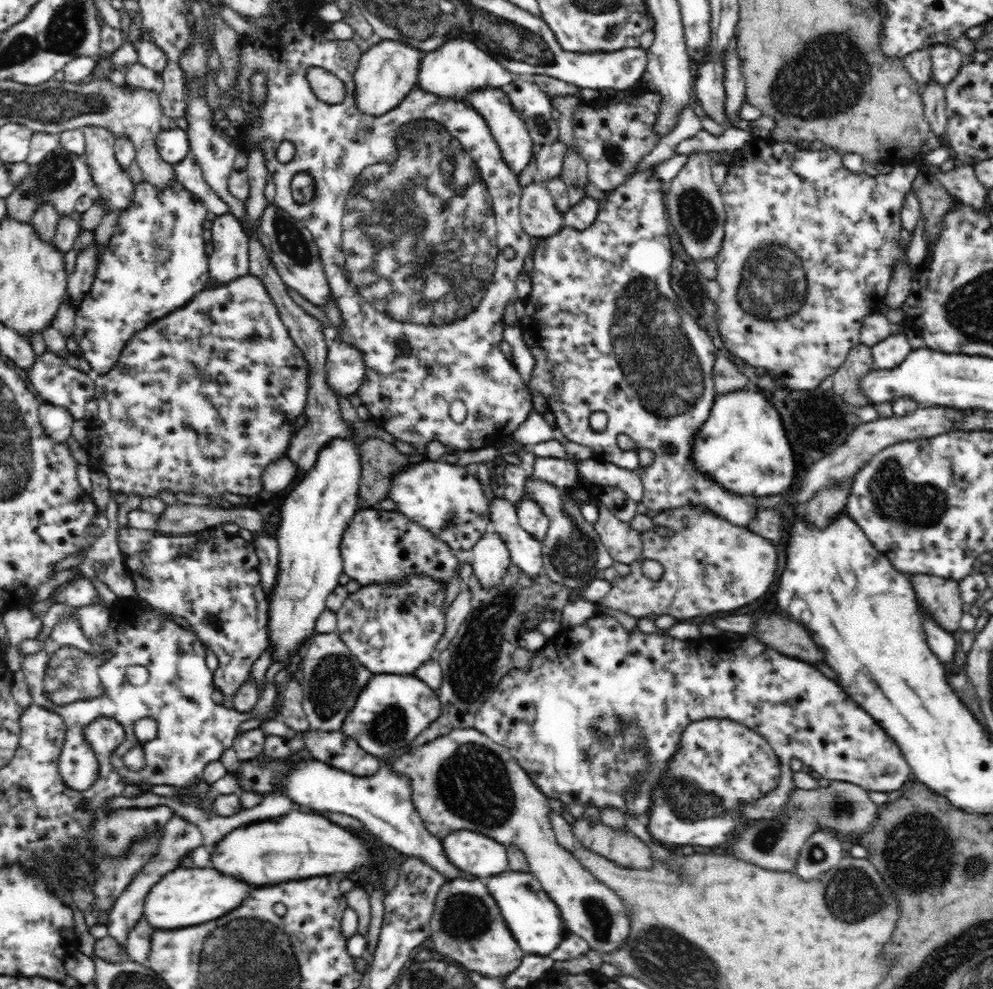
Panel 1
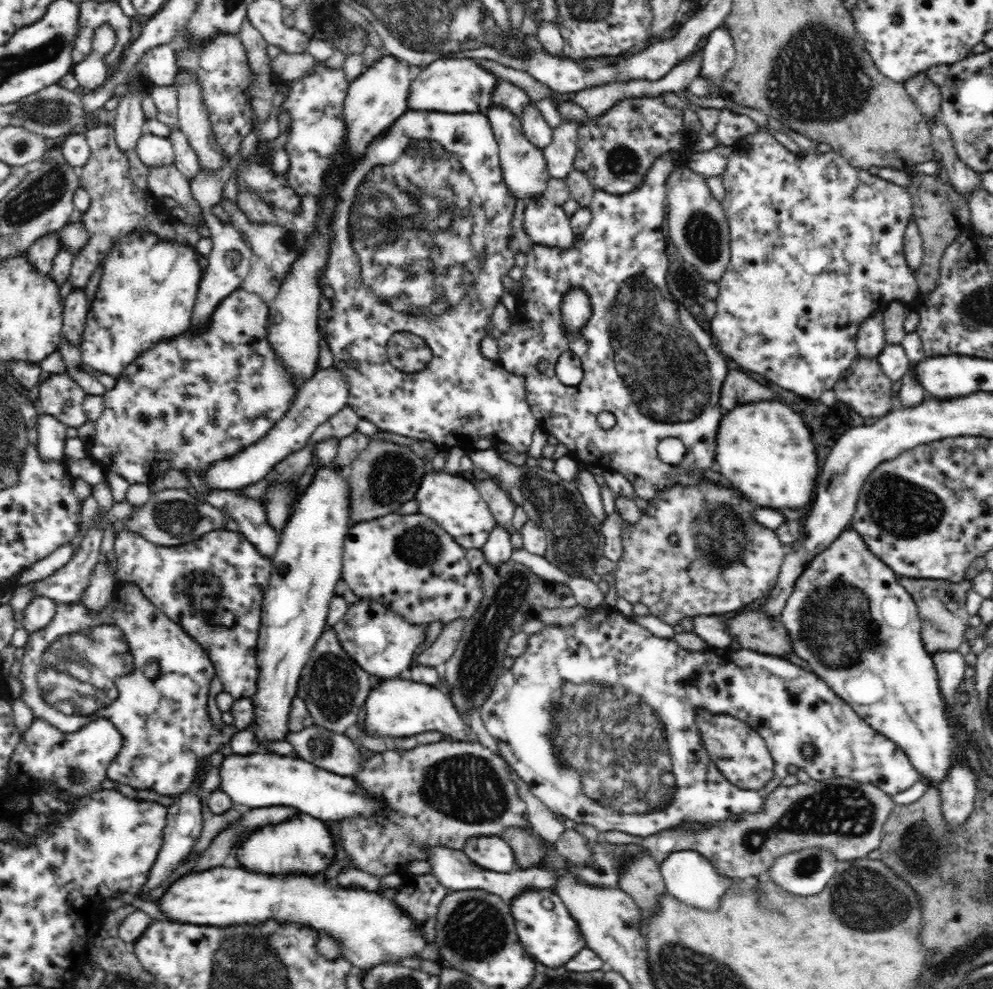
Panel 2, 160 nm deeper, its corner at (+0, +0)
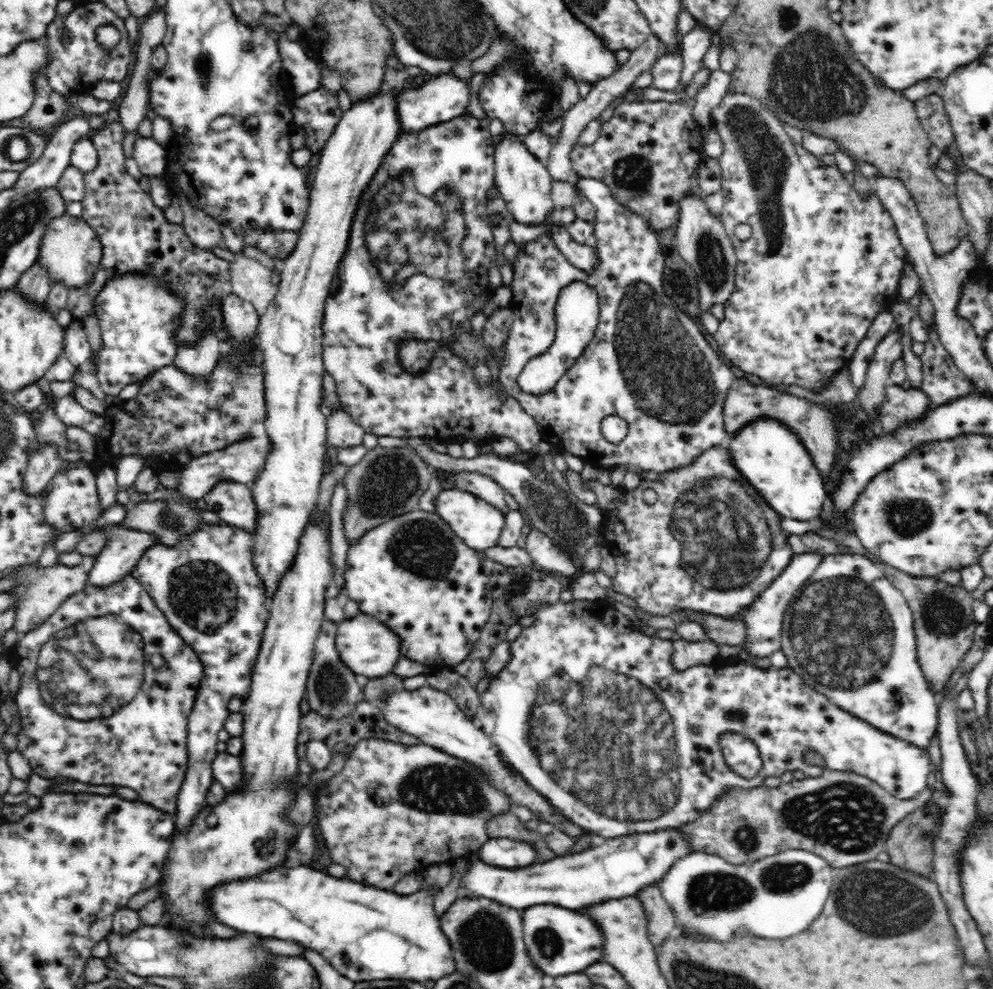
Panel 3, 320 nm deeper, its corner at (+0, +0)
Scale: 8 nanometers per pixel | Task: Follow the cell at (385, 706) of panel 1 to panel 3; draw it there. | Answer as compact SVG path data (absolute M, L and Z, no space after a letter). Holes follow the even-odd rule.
M428 686L416 688L414 691L403 690L400 687L386 696L381 708L386 708L386 712L381 712L381 716L384 716L384 720L388 721L393 728L415 736L422 744L442 750L456 758L462 758L464 762L474 763L479 770L486 772L487 778L499 790L503 790L504 795L512 799L512 806L528 808L540 818L541 822L559 827L560 831L572 836L574 840L588 834L576 824L569 822L562 814L557 814L548 803L548 799L542 798L516 769L506 765L506 761L492 739L481 729L474 718L470 718L462 711L449 694Z

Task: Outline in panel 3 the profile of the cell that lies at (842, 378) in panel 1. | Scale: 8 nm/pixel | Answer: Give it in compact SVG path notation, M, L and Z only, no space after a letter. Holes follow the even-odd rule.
M900 385L885 388L886 398L876 412L876 420L882 424L885 432L896 432L904 424L914 424L924 414L928 414L931 399L919 388L905 390Z

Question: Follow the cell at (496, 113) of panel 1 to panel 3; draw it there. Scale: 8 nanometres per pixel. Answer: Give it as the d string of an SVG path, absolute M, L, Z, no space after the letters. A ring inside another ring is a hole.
M504 131L499 135L503 138L495 147L495 179L494 184L504 200L510 216L526 226L544 226L549 215L556 206L551 196L552 175L546 163L534 156L523 143L522 136Z

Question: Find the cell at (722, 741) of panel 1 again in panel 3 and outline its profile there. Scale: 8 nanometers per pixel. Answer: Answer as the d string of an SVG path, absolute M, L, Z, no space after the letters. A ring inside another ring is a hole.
M731 730L720 734L720 750L728 768L740 777L756 777L763 769L758 747L746 734Z

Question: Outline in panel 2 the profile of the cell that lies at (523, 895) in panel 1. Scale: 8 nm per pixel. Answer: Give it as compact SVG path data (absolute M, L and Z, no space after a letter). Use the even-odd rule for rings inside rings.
M535 887L521 892L522 894L518 894L516 900L512 898L509 904L524 952L533 961L540 962L548 968L564 966L570 958L574 958L580 952L581 947L587 946L576 921L555 892L535 890Z

